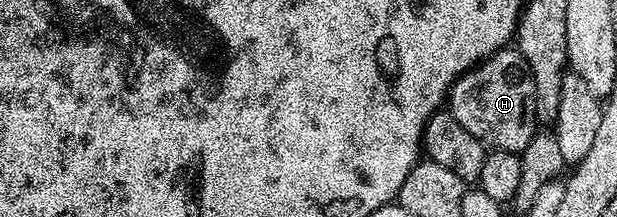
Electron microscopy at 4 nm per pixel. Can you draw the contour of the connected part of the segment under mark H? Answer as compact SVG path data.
M515 48L497 50L485 62L467 70L452 85L446 99L446 106L452 118L458 120L458 124L462 124L462 128L466 128L466 132L470 132L470 136L474 136L488 148L505 150L511 154L520 154L530 144L532 137L538 133L534 80L532 79L532 73L528 71L528 61Z

